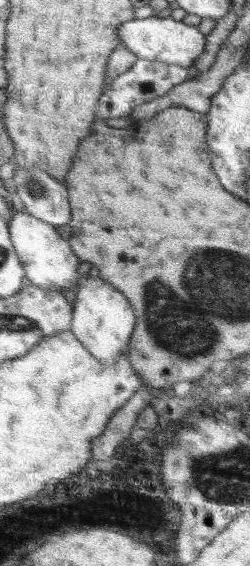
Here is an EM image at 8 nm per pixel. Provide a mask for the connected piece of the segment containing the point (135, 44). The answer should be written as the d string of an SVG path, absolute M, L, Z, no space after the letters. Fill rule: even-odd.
M151 16L144 19L133 18L118 27L118 38L138 59L161 61L169 65L179 65L193 69L205 51L206 35L197 27L189 26L182 21L176 21L171 16L161 18Z

